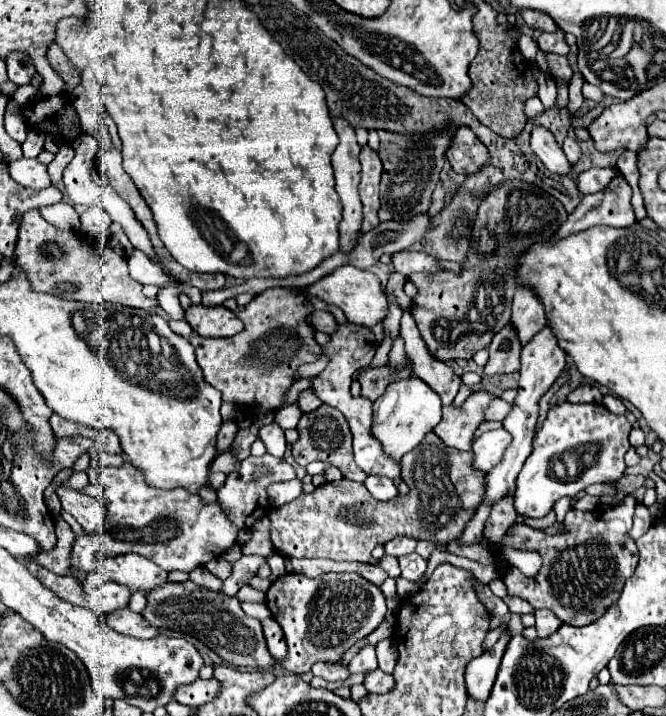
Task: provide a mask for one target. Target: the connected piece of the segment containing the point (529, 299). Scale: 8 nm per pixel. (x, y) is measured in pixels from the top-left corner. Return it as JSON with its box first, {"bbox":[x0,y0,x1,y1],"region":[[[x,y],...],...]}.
{"bbox":[512,285,546,345],"region":[[[522,285],[512,301],[512,325],[518,331],[518,337],[522,345],[526,345],[534,333],[538,333],[546,325],[542,301],[538,301],[538,295],[528,287]]]}

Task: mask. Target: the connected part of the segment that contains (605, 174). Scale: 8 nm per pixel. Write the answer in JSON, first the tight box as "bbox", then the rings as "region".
{"bbox":[576,167,616,195],"region":[[[592,167],[592,169],[588,169],[588,171],[584,171],[584,173],[578,175],[576,187],[578,187],[578,191],[582,195],[596,193],[596,191],[602,191],[610,183],[610,179],[614,175],[616,175],[616,171],[610,169],[610,167],[608,169],[596,169],[596,167]]]}

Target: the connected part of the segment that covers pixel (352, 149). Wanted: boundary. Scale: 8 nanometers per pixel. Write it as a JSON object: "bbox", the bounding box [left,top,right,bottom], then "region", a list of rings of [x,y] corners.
{"bbox":[332,117,362,253],"region":[[[334,117],[334,129],[338,133],[338,147],[332,155],[332,165],[334,165],[334,175],[336,175],[336,191],[340,195],[342,201],[342,223],[340,223],[340,251],[342,253],[350,253],[358,241],[358,233],[360,233],[360,225],[362,225],[362,203],[358,199],[358,183],[360,183],[360,163],[358,163],[358,155],[360,155],[360,145],[356,143],[356,133],[352,129],[350,123],[344,121],[344,117]]]}

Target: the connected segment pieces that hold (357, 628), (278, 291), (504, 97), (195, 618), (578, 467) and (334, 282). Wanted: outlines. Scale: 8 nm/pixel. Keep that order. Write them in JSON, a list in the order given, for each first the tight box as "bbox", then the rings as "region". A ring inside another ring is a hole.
[{"bbox":[266,573,386,673],"region":[[[286,573],[266,591],[266,605],[288,641],[288,655],[282,665],[294,673],[308,673],[316,661],[342,659],[342,655],[356,641],[370,635],[386,615],[386,597],[358,573],[324,573],[318,579]]]},{"bbox":[190,287,322,413],"region":[[[274,287],[246,305],[242,333],[228,339],[192,335],[190,343],[196,349],[196,361],[204,371],[204,379],[220,389],[226,403],[240,405],[252,413],[258,409],[278,411],[296,381],[296,369],[314,363],[322,355],[322,347],[314,339],[316,329],[308,321],[310,311],[314,311],[314,305],[306,295],[296,289]]]},{"bbox":[462,17,538,137],"region":[[[472,17],[472,23],[474,33],[480,37],[480,49],[468,71],[472,89],[463,96],[462,102],[494,133],[502,137],[516,137],[526,125],[524,103],[538,91],[538,85],[530,71],[530,63],[518,51],[516,41],[506,35],[508,25],[496,23],[496,17]]]},{"bbox":[142,581,274,669],"region":[[[192,581],[184,583],[166,583],[158,589],[152,589],[148,595],[148,605],[142,615],[150,621],[150,625],[158,629],[174,629],[184,635],[192,635],[200,639],[206,647],[210,647],[216,655],[220,655],[226,663],[234,667],[248,669],[270,669],[274,659],[266,649],[266,641],[262,635],[262,625],[258,619],[248,617],[240,601],[236,597],[226,597],[220,591],[210,591],[194,585]]]},{"bbox":[516,401,630,517],"region":[[[566,401],[550,407],[542,429],[536,433],[534,451],[516,479],[516,511],[526,517],[544,517],[554,501],[564,495],[574,497],[592,483],[620,481],[626,471],[624,453],[630,449],[630,429],[626,417],[618,417],[598,403],[576,405]],[[554,467],[564,467],[564,479],[556,477]]]},{"bbox":[308,265,386,327],"region":[[[340,265],[336,267],[332,273],[324,275],[320,281],[312,283],[308,289],[308,295],[314,295],[322,301],[326,301],[328,305],[336,305],[340,307],[348,321],[354,325],[364,325],[364,327],[372,327],[374,323],[380,323],[386,317],[386,295],[380,289],[380,281],[374,273],[370,271],[362,271],[356,269],[354,265]]]}]

